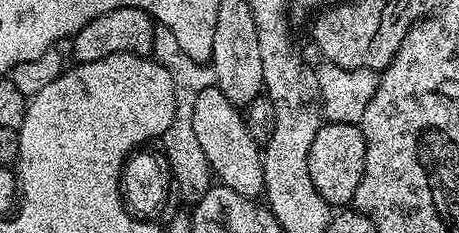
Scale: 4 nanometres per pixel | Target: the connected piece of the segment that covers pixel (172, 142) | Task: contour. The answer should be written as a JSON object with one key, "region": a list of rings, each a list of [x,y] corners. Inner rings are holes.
{"region":[[[156,25],[155,49],[153,57],[160,62],[173,76],[175,85],[175,115],[173,124],[163,133],[161,149],[171,165],[171,175],[175,177],[175,185],[179,188],[180,199],[184,203],[194,204],[213,185],[213,175],[209,160],[205,160],[205,152],[201,152],[201,144],[197,144],[197,136],[193,136],[193,100],[201,88],[209,88],[215,80],[215,72],[210,65],[194,62],[181,52],[181,44],[177,44],[177,36],[168,26]]]}

